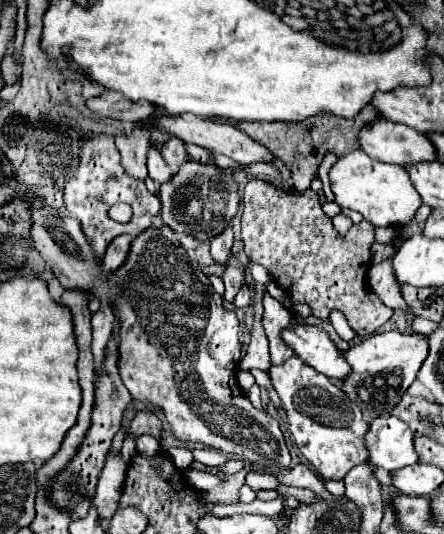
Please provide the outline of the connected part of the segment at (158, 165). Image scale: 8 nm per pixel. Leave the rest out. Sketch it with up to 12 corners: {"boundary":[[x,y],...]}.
{"boundary":[[154,147],[148,151],[148,173],[158,185],[168,183],[174,171]]}

